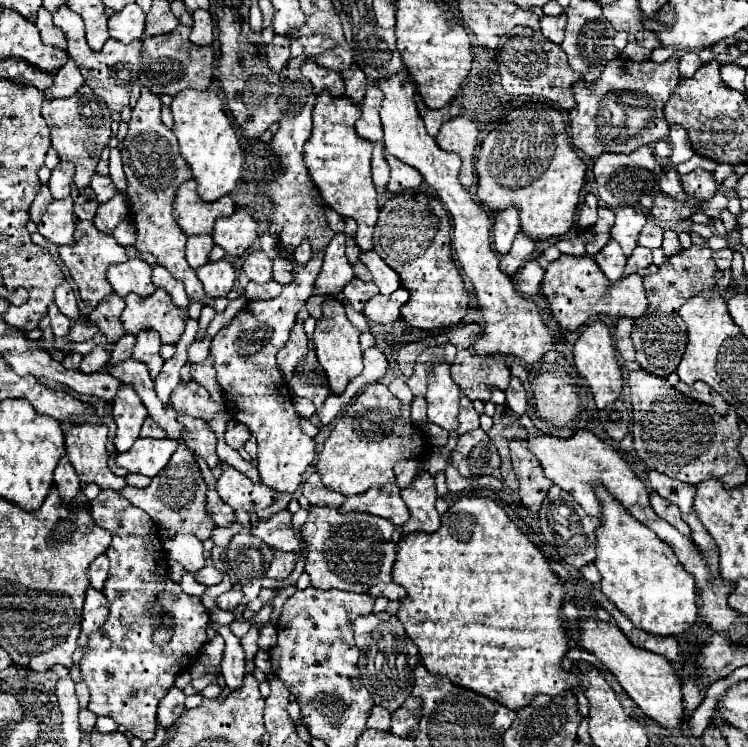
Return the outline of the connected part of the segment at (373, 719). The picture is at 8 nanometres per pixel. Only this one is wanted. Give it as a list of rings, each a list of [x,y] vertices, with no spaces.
[[[375,706],[371,710],[371,716],[367,720],[367,728],[375,728],[375,730],[389,730],[391,726],[391,712],[381,708],[381,706]]]

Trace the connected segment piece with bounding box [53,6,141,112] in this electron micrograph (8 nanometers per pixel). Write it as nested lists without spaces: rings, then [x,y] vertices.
[[[61,6],[55,14],[53,14],[53,24],[65,34],[67,38],[67,54],[75,60],[81,76],[85,78],[85,84],[93,88],[93,92],[97,96],[101,96],[107,104],[109,110],[113,112],[121,112],[127,104],[129,104],[129,96],[131,96],[131,88],[133,82],[137,82],[139,76],[139,60],[141,60],[141,40],[135,40],[131,44],[123,44],[117,42],[113,38],[109,38],[103,46],[103,50],[93,52],[87,42],[85,42],[85,34],[83,34],[83,20],[71,12],[67,6]]]

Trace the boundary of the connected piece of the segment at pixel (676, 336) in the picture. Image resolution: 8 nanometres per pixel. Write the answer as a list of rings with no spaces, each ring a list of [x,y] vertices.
[[[693,244],[690,248],[682,249],[678,254],[667,258],[657,274],[643,278],[649,308],[643,316],[635,320],[631,334],[635,346],[635,362],[641,366],[641,370],[649,370],[651,374],[661,378],[667,378],[671,372],[677,370],[687,342],[687,326],[679,316],[679,308],[683,306],[683,302],[703,290],[705,298],[711,300],[717,282],[715,272],[717,264],[713,260],[713,250],[709,246]]]

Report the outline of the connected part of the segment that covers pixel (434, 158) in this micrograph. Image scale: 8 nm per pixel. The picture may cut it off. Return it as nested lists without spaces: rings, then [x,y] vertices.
[[[399,72],[391,78],[379,78],[373,84],[377,84],[383,90],[381,122],[385,130],[385,152],[419,170],[423,180],[439,194],[445,210],[451,214],[453,248],[457,252],[457,260],[461,262],[463,272],[475,286],[475,294],[483,314],[483,332],[477,344],[473,344],[475,354],[509,354],[521,358],[525,364],[539,362],[553,346],[551,332],[545,326],[535,302],[523,298],[515,290],[511,278],[499,270],[499,254],[491,248],[491,220],[473,200],[473,196],[459,184],[457,176],[461,168],[461,158],[455,152],[441,150],[437,142],[427,134],[423,120],[419,118],[417,106],[413,102],[415,84],[407,74]]]

